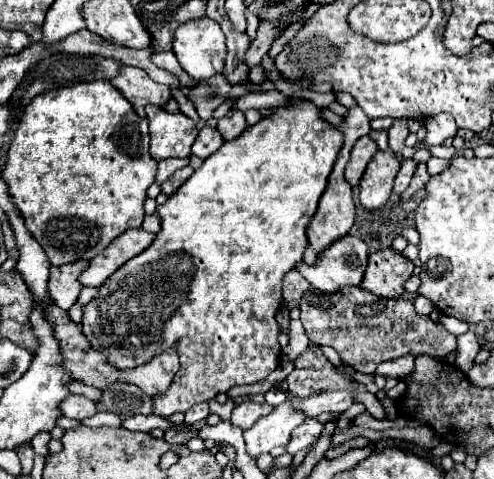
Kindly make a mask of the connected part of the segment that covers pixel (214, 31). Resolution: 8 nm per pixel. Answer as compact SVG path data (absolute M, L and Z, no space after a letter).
M212 18L188 20L176 28L172 52L194 80L208 80L222 72L226 44L220 24Z

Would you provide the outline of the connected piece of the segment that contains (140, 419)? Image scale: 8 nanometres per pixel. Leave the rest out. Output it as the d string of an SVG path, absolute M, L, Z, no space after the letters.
M130 416L130 418L126 418L124 422L122 422L122 426L124 428L128 428L128 430L138 430L138 432L150 432L150 430L154 430L154 428L162 428L162 430L168 430L168 428L172 428L172 422L168 422L166 418L162 418L162 416Z

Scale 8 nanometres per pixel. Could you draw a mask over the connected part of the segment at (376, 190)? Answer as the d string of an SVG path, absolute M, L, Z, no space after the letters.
M378 150L366 166L360 180L360 202L366 210L376 210L386 204L392 194L394 178L400 170L400 162L392 150Z

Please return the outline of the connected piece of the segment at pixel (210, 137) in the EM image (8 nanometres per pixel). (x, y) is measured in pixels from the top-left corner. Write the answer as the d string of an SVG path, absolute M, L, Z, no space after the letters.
M204 126L204 128L200 130L200 134L198 134L194 146L192 146L192 154L200 156L200 158L204 160L204 158L212 156L212 154L222 146L222 144L224 144L224 140L222 140L220 132L218 132L216 128Z

